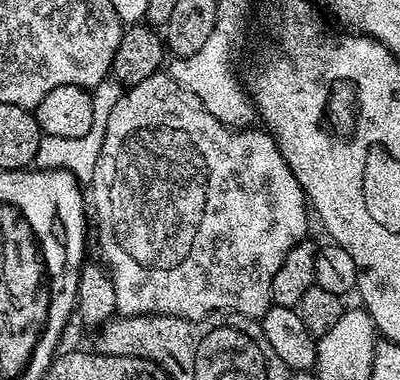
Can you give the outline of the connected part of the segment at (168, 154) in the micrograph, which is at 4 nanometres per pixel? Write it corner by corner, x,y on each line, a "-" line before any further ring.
159,71
155,75
143,79
143,83
128,86
122,92
119,103
115,103
115,108
111,110
111,119
107,119
107,131
103,135
103,151
99,151
99,163
95,163
95,175
91,182
91,188
93,188
93,197
91,193
91,213
92,216
93,213
97,216
97,241
101,244
102,257
100,257
100,260
107,266
109,277
115,285
117,313
127,317
138,317
144,313
162,313
164,317
192,317
196,319
198,317
207,317
210,313
241,313
245,317
260,319
269,310
269,306
273,304
271,283
275,279
275,271
279,271
279,263
283,263
283,259
287,259
287,251
291,251
291,247
295,247
300,241
306,240
308,233
305,232
309,229
309,217
311,221
311,213
307,208
305,193
299,187
295,175
291,175
291,167
287,167
287,163
270,133
261,127
229,128
217,119
215,115
211,115
211,112
204,108
200,99
191,90
186,89
178,78
176,81
175,78
168,77
165,71

